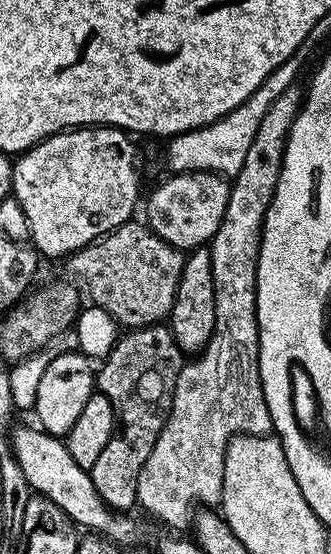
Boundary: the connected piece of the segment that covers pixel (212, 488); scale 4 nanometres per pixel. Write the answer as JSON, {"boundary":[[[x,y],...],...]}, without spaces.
{"boundary":[[[286,95],[277,99],[269,107],[269,111],[266,111],[265,119],[261,119],[253,135],[253,143],[249,147],[249,155],[245,155],[241,171],[235,174],[230,182],[231,194],[227,200],[225,219],[209,242],[217,307],[215,330],[202,353],[188,360],[179,370],[175,380],[171,414],[167,417],[157,443],[153,445],[153,455],[149,455],[149,459],[145,461],[145,467],[137,483],[138,504],[144,505],[149,512],[163,517],[167,524],[175,528],[172,529],[175,531],[183,531],[186,525],[188,528],[200,506],[215,507],[220,504],[223,496],[225,455],[231,440],[240,435],[266,437],[272,432],[271,416],[269,407],[265,403],[259,370],[259,323],[255,306],[257,303],[255,280],[263,220],[275,194],[283,162],[283,149],[287,146],[287,133],[291,130],[297,112],[297,101],[291,97]]]}

